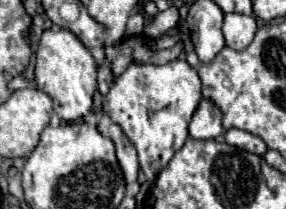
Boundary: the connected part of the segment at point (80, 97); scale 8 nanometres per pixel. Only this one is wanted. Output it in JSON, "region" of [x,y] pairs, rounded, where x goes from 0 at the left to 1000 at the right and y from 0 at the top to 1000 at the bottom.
{"region":[[[171,134],[129,220],[122,402],[178,459],[185,526],[213,574],[255,584],[318,536],[325,440],[339,431],[339,306],[283,191],[234,134]]]}

